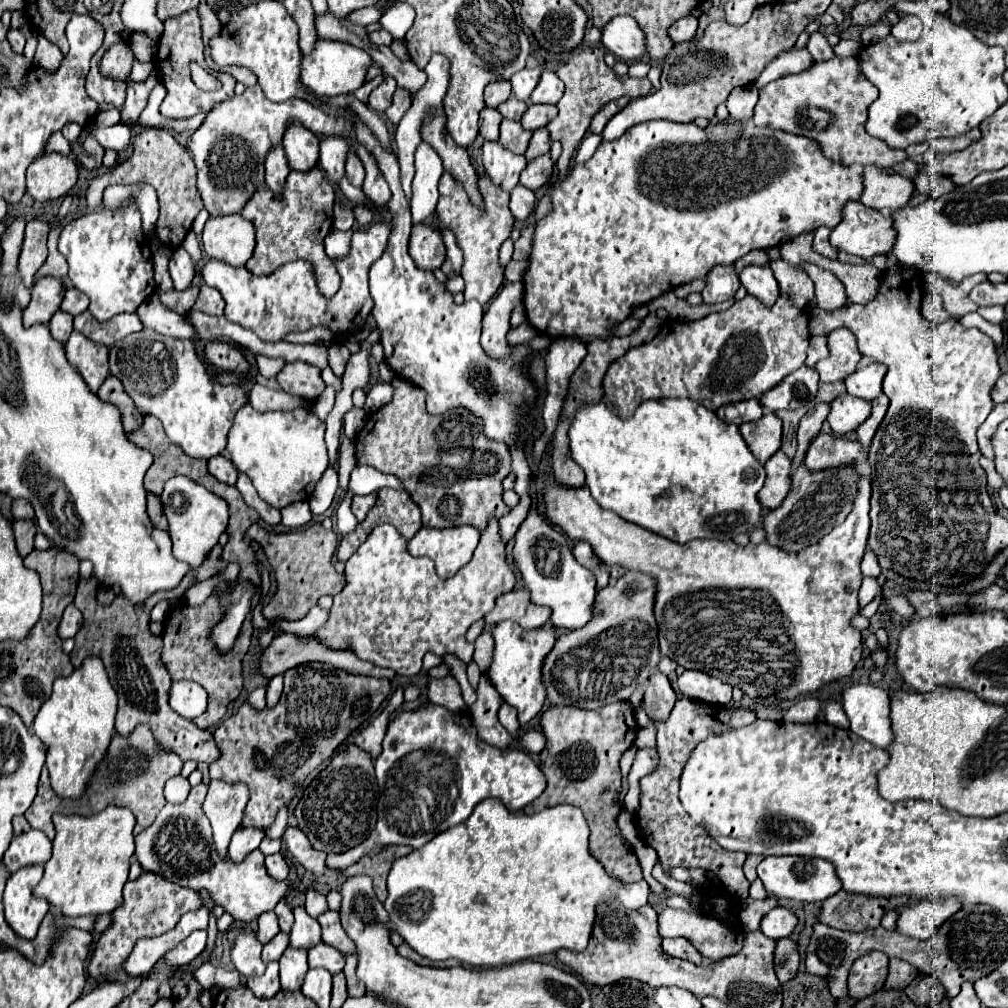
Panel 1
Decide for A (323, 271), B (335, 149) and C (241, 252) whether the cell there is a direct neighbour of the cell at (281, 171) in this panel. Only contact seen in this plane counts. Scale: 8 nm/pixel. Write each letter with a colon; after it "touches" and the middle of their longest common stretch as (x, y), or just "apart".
A: touches (282, 186)
B: apart
C: apart

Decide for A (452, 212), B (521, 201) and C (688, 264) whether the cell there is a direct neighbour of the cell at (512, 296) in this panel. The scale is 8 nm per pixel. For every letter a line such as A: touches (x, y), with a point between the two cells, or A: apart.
A: touches (494, 296)
B: apart
C: touches (523, 292)

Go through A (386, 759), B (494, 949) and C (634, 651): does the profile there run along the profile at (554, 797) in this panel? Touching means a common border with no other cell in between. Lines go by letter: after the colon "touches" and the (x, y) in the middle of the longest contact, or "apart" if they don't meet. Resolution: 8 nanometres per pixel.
A: touches (544, 788)
B: touches (588, 836)
C: touches (578, 707)

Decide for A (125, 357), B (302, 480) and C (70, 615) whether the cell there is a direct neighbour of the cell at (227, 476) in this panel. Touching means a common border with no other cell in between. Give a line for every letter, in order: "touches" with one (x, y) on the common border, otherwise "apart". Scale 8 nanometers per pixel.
A: touches (215, 455)
B: touches (232, 463)
C: apart

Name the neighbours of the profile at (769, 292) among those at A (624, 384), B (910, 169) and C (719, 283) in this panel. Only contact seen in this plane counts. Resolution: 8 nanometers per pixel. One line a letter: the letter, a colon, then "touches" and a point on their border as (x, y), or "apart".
A: touches (762, 301)
B: apart
C: touches (738, 278)

